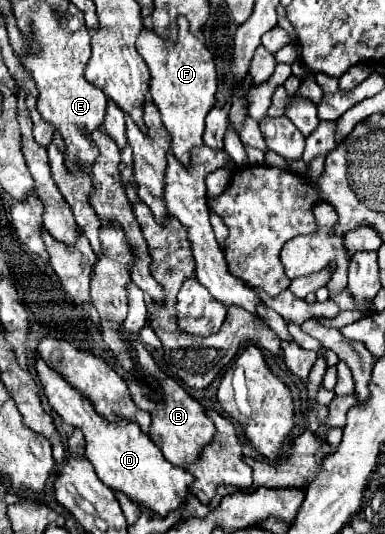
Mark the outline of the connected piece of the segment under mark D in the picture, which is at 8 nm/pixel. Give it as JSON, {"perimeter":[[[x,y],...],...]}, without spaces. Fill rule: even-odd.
{"perimeter":[[[42,358],[36,360],[36,370],[50,406],[58,412],[58,416],[66,424],[72,424],[84,434],[86,456],[92,462],[98,478],[108,488],[120,490],[134,504],[138,504],[140,508],[148,508],[162,518],[166,518],[170,512],[178,510],[186,502],[186,496],[190,494],[188,484],[194,482],[194,476],[184,468],[172,466],[162,456],[160,448],[138,428],[138,424],[124,422],[124,420],[114,424],[98,416],[92,404],[84,396],[80,396],[80,392],[76,392],[58,372],[50,370]]]}

